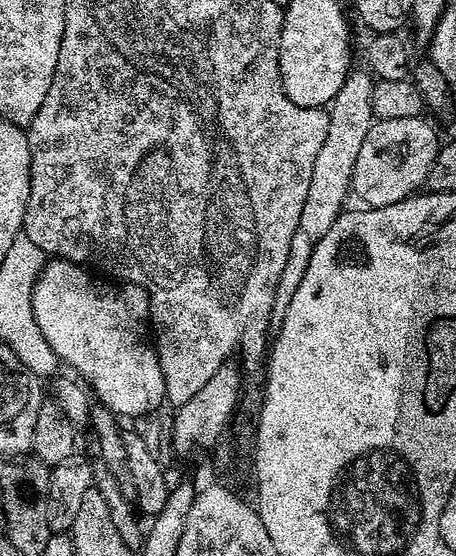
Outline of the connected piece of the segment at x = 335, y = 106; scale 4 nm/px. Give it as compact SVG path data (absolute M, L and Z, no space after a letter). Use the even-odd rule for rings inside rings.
M348 71L341 90L329 105L329 134L325 134L325 142L321 150L317 150L317 162L313 162L313 178L309 182L309 194L305 198L305 206L301 210L301 218L297 222L297 230L293 234L291 244L287 247L285 270L281 270L279 281L275 287L275 297L271 303L272 325L283 323L289 310L289 302L293 302L293 294L297 294L297 286L301 286L301 278L305 278L305 270L313 258L313 250L329 234L333 222L344 211L343 203L347 200L347 192L352 191L351 179L357 162L357 154L361 154L361 142L369 134L373 123L371 99L375 80L372 73Z

